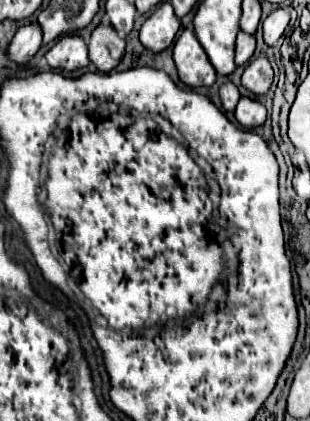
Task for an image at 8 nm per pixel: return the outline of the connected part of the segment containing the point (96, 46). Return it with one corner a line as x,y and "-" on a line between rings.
100,22
90,36
90,60
100,72
110,72
124,56
124,46
124,38
120,38
120,34
116,34
116,30
108,26
108,22

